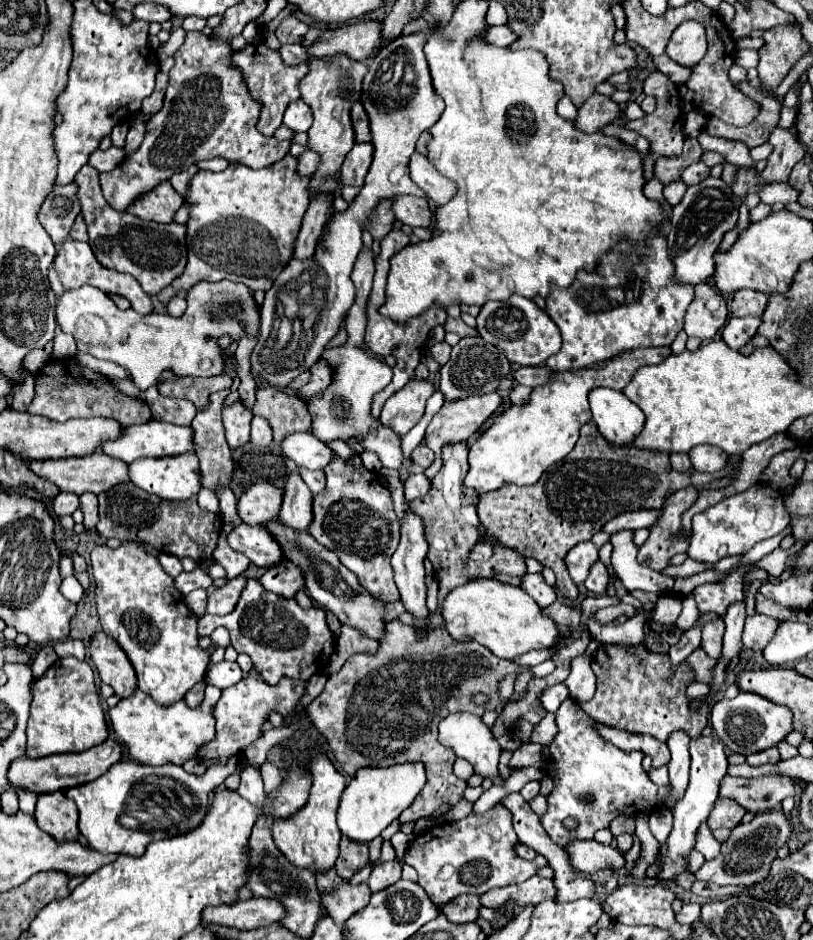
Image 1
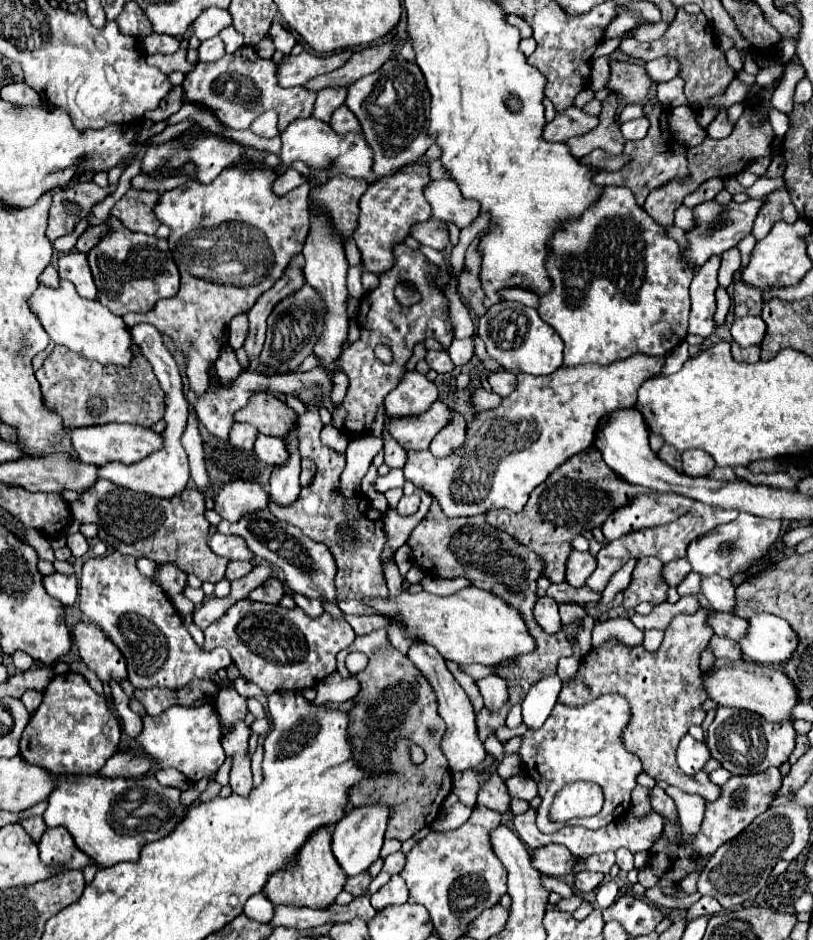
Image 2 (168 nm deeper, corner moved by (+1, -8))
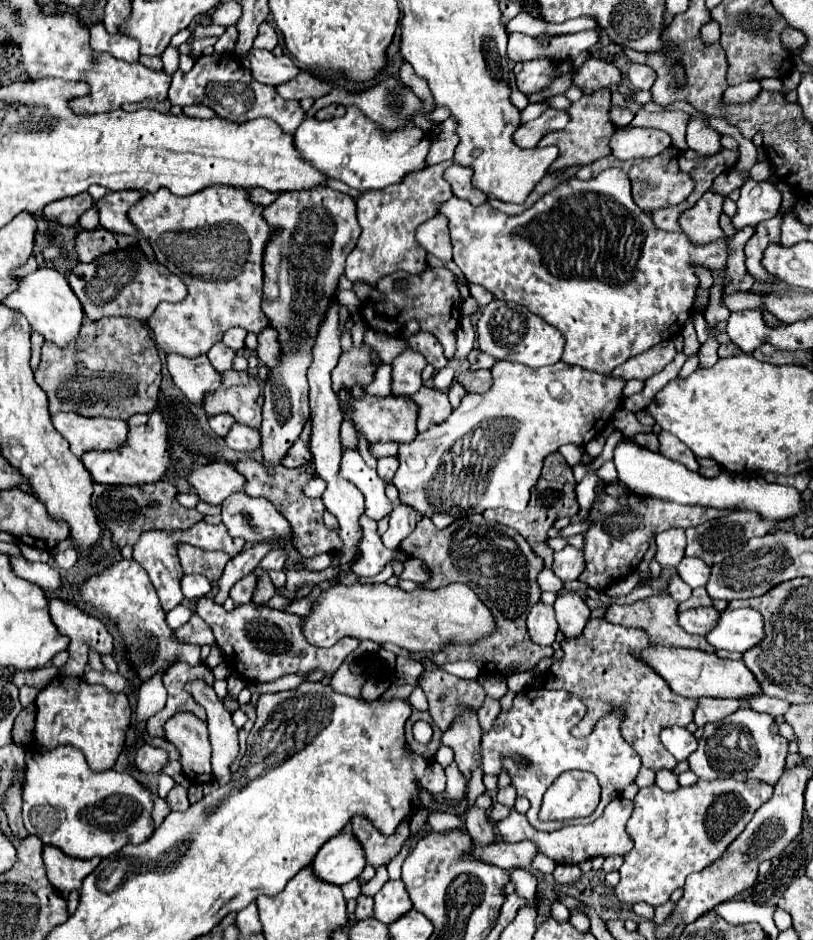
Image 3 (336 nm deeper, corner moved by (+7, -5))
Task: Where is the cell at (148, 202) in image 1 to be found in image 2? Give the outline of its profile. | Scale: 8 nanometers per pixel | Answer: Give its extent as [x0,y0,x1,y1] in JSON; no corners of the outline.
[111,189,159,235]

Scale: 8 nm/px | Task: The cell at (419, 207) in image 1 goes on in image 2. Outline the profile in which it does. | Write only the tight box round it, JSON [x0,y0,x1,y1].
[411,219,449,251]

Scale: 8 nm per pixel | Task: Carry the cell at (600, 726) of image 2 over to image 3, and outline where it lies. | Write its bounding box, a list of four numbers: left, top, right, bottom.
[481,688,641,832]

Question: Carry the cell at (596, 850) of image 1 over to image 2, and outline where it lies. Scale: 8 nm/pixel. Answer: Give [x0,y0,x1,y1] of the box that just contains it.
[531,845,577,877]

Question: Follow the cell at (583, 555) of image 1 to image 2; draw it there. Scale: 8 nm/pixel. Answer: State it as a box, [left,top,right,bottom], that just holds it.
[567,551,597,587]

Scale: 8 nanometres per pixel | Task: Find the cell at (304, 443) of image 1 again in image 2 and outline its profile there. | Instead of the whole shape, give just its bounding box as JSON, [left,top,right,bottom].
[253,435,287,465]

